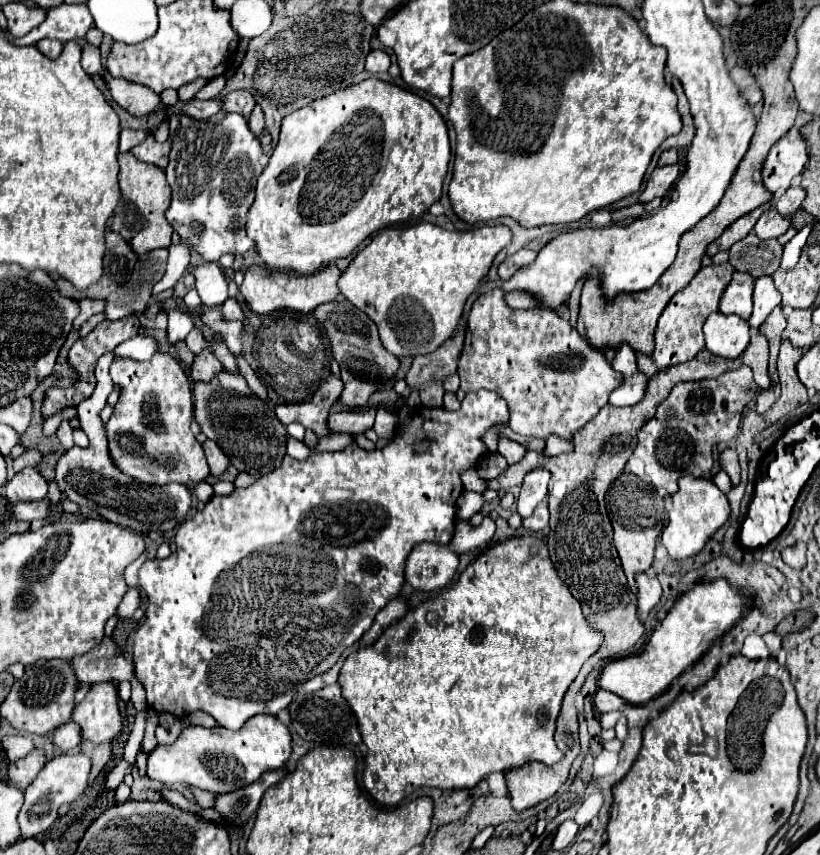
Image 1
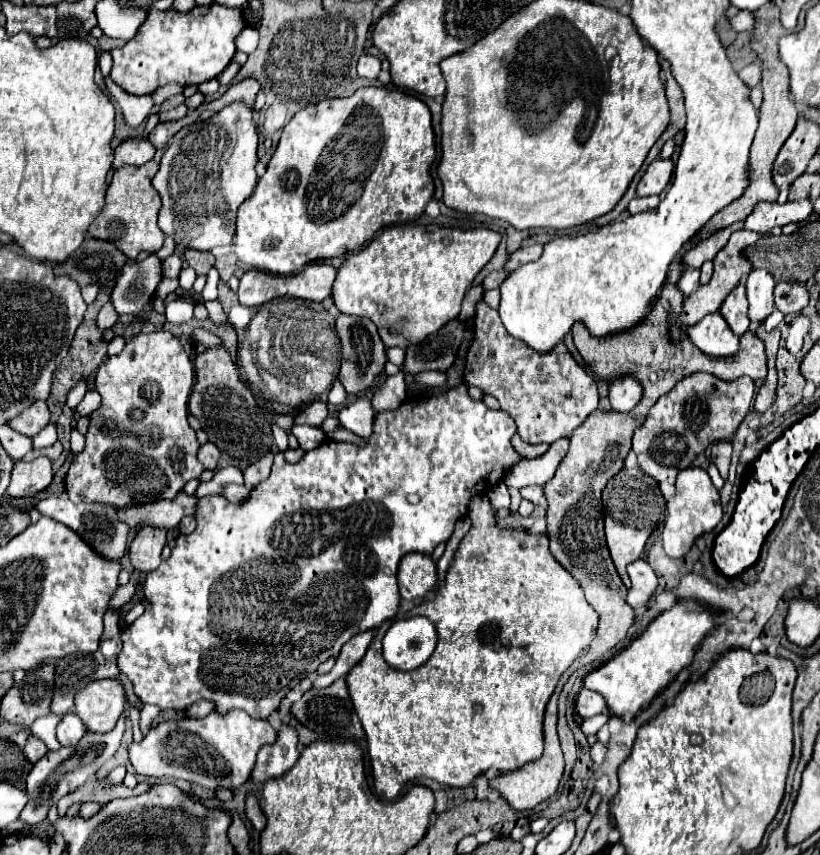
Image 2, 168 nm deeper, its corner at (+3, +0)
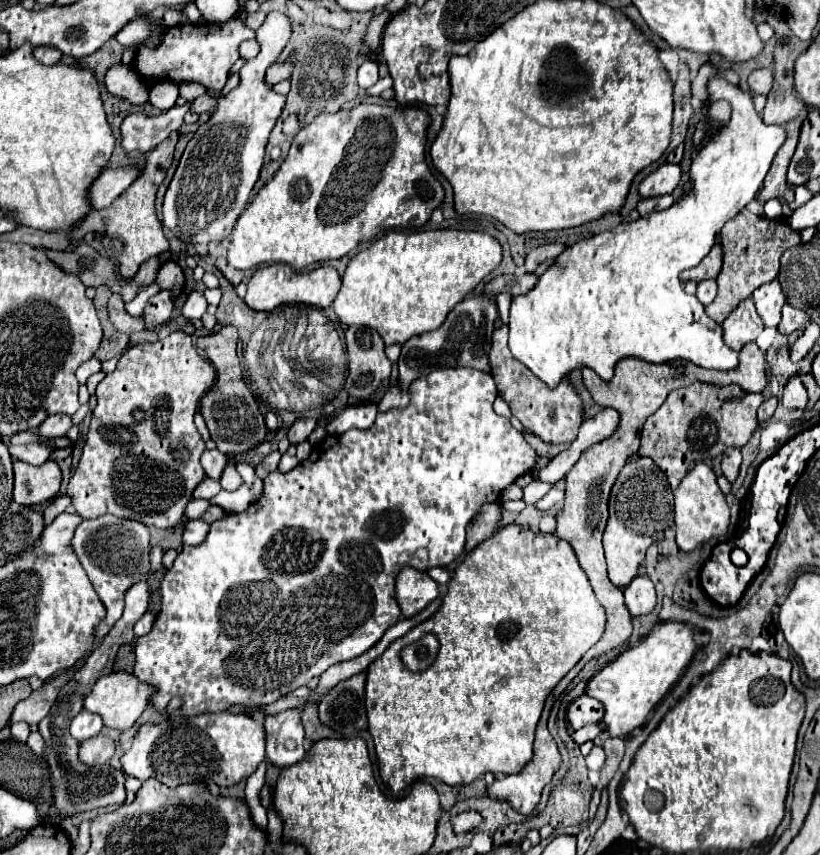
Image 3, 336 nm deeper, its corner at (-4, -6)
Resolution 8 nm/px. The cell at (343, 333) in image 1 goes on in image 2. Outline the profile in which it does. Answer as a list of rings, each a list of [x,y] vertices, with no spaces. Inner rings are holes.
[[[341,313],[335,321],[335,331],[341,341],[341,369],[339,369],[339,381],[343,383],[347,393],[359,393],[373,385],[375,377],[383,371],[387,363],[385,345],[377,333],[377,325],[371,319],[365,317],[353,317]]]

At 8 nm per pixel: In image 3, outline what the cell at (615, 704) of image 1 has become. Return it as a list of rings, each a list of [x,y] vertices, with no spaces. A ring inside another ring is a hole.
[[[582,695],[570,703],[566,719],[572,729],[580,729],[588,723],[600,723],[602,713],[604,713],[604,705],[600,705],[600,701],[592,699],[588,695]]]

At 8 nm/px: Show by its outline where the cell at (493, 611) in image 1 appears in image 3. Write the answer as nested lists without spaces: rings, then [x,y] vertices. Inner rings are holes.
[[[506,525],[498,529],[496,535],[476,545],[466,559],[456,567],[452,581],[448,581],[448,591],[442,599],[440,609],[430,617],[428,621],[420,623],[412,631],[422,637],[424,633],[434,633],[440,649],[434,659],[434,663],[424,671],[410,671],[402,659],[400,651],[406,647],[406,635],[396,639],[388,645],[388,649],[368,667],[368,679],[366,679],[366,713],[368,713],[368,729],[372,733],[376,755],[378,755],[378,771],[382,781],[390,787],[392,793],[400,793],[408,785],[412,785],[420,777],[436,777],[448,785],[460,785],[460,783],[472,783],[476,777],[484,773],[500,773],[500,775],[514,775],[520,773],[522,767],[532,759],[532,741],[534,741],[534,729],[540,719],[544,701],[548,693],[558,685],[558,681],[580,661],[580,657],[602,637],[604,633],[604,609],[598,603],[596,595],[592,593],[590,581],[582,567],[578,565],[576,553],[572,551],[572,545],[556,535],[546,535],[540,531],[524,529],[520,525]]]

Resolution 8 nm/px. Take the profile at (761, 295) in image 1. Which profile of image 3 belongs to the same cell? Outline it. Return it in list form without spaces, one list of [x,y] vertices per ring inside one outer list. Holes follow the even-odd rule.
[[[772,281],[768,285],[762,285],[752,293],[752,301],[756,305],[756,311],[766,327],[778,327],[780,323],[780,311],[786,303],[786,297],[782,293],[782,287],[778,281]]]

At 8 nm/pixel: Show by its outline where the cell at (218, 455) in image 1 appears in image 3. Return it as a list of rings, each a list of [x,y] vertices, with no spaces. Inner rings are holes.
[[[218,449],[202,453],[202,467],[204,467],[206,475],[214,481],[220,481],[220,475],[222,475],[226,463],[228,463],[228,455],[220,453]]]

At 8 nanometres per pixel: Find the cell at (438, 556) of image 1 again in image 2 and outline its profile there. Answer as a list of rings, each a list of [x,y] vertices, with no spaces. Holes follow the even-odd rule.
[[[409,553],[399,563],[397,581],[403,599],[413,601],[425,597],[437,583],[437,565],[425,553]]]

